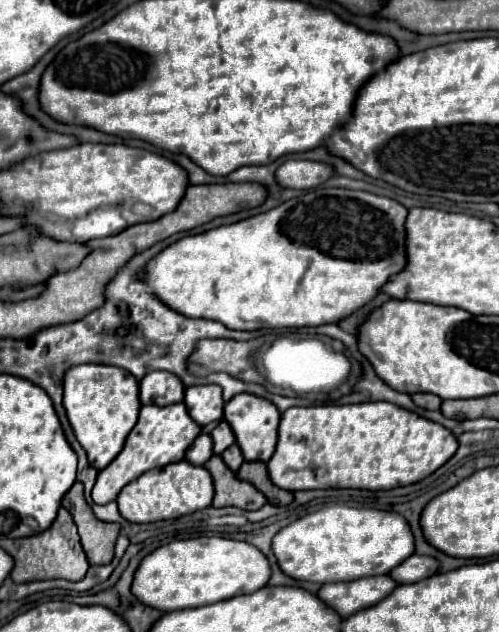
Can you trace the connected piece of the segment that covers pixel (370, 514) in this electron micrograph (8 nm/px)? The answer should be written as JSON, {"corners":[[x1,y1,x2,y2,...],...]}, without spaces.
{"corners":[[331,506,310,513,306,517,286,525,272,537,272,553,280,569,292,577,314,583,336,583,336,581,354,581,368,575,386,575,406,557,414,553,414,537,402,515,376,509,352,509,348,506]]}

